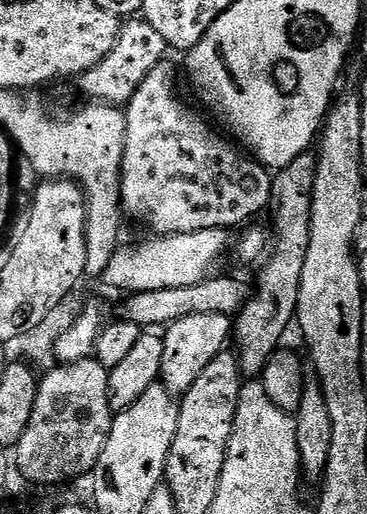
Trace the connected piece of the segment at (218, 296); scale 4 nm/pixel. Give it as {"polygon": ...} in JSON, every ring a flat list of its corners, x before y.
{"polygon":[[209,276,198,284,186,288,162,288,158,292,142,292,131,295,124,306,123,321,133,322,142,328,167,328,186,316,208,316,210,314,239,314,250,297,249,287,244,287,236,278]]}

